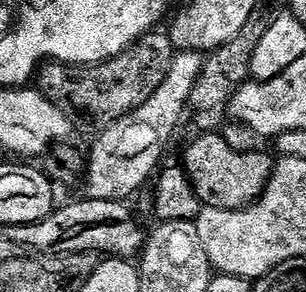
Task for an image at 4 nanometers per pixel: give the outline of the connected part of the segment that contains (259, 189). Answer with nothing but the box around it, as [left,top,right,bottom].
[183,132,273,210]

